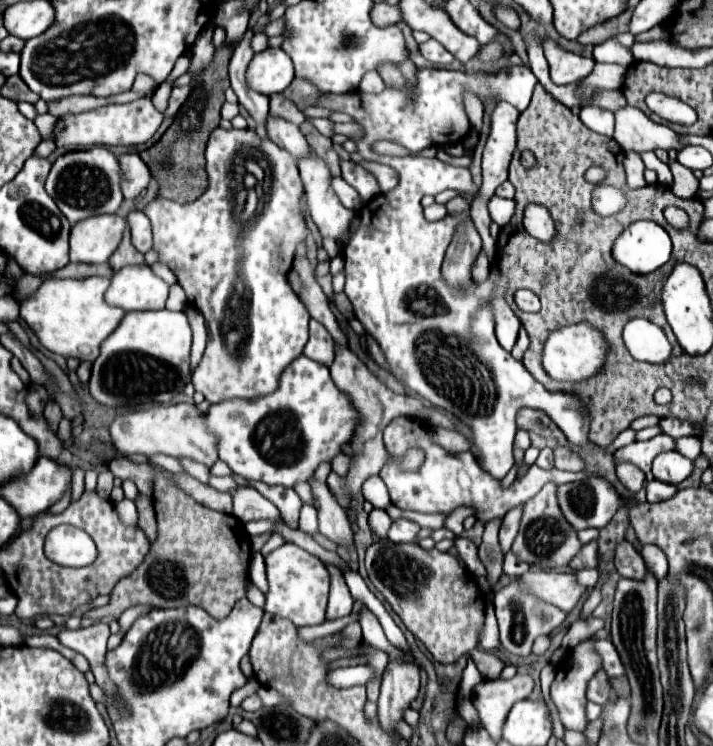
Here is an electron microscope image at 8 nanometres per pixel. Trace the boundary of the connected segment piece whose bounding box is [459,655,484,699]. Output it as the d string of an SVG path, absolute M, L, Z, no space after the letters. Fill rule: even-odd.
M466 655L467 657L467 666L463 671L462 679L459 686L459 691L461 696L464 698L470 697L472 688L479 684L484 678L477 669L475 663L473 662L470 655Z

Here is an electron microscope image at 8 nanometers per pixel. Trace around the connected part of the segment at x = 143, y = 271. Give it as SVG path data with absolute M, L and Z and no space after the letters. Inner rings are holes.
M146 264L126 266L124 270L116 272L112 276L110 288L106 290L106 302L122 308L126 312L132 312L132 310L162 310L164 304L166 304L166 298L168 298L168 284L162 278L158 278L150 270L150 266L146 266Z

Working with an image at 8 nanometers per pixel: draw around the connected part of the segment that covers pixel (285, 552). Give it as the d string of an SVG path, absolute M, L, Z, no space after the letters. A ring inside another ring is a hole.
M286 542L284 546L270 552L266 558L268 572L268 592L264 612L274 616L286 616L294 626L314 626L326 620L326 600L328 600L328 584L330 576L326 566L306 550L296 544Z

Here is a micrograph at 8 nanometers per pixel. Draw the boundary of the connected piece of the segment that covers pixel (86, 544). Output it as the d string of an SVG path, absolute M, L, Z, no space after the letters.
M66 524L48 533L44 552L53 562L69 567L90 565L98 556L94 540L84 530Z

